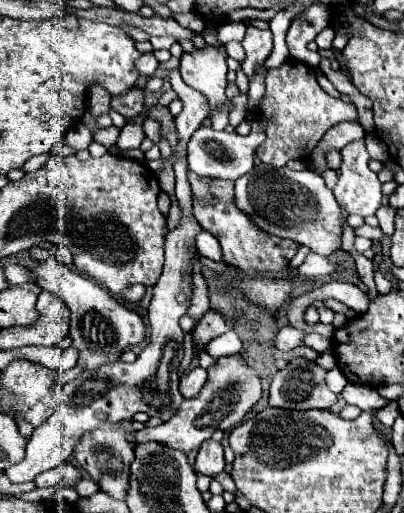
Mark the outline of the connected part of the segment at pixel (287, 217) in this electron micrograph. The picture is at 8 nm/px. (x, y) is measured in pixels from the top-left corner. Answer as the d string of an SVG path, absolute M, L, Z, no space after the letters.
M256 166L252 174L260 174L262 178L262 194L252 188L246 194L236 196L236 206L264 232L294 240L302 246L308 246L312 252L320 256L332 256L342 238L344 218L342 210L334 200L330 188L326 188L322 176L312 170L294 172L290 168L270 168L270 166Z

